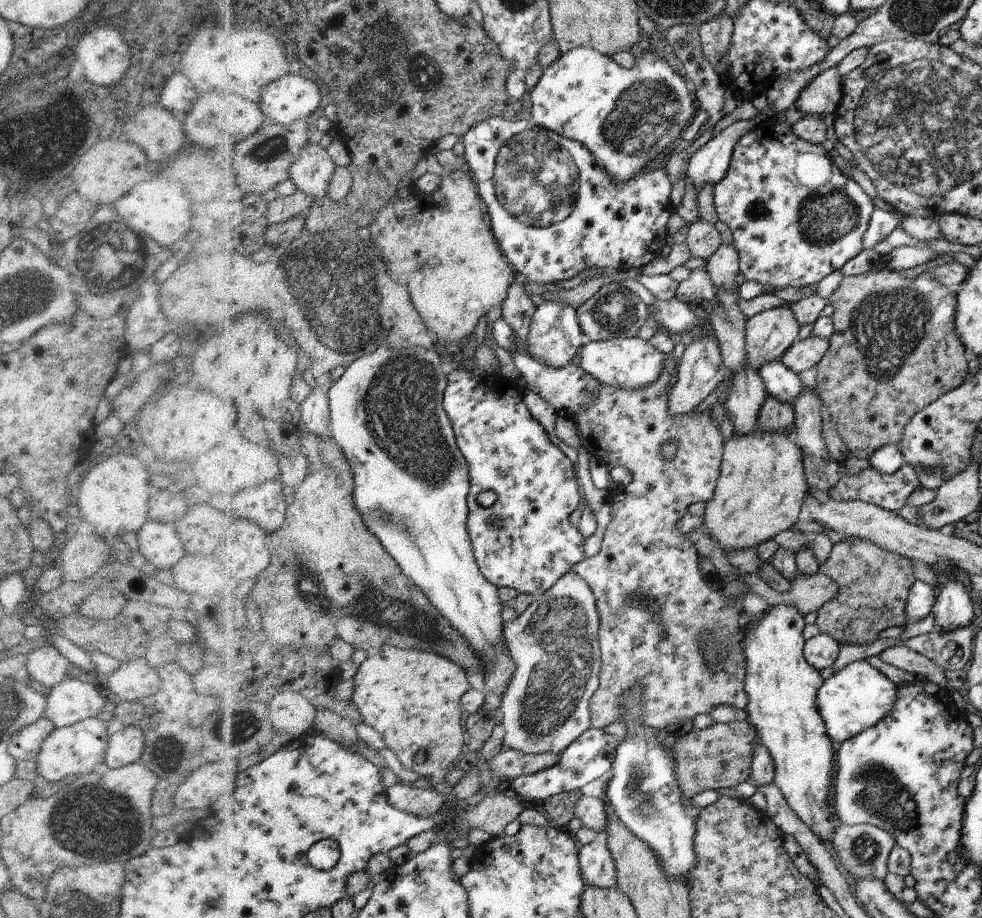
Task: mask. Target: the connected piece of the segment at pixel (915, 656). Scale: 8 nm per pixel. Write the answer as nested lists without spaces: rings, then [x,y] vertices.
[[[906,645],[888,647],[878,655],[878,658],[890,666],[907,670],[914,675],[923,674],[928,681],[932,681],[940,687],[947,684],[945,670],[941,666]]]

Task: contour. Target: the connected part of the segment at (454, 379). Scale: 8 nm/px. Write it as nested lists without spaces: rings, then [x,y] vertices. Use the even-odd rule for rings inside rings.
[[[454,370],[449,375],[449,387],[445,392],[445,407],[449,412],[450,418],[453,420],[460,448],[462,452],[465,452],[466,458],[470,463],[470,538],[473,546],[473,553],[482,574],[495,585],[513,588],[520,594],[522,594],[522,592],[524,592],[524,594],[532,594],[533,596],[544,594],[550,587],[553,587],[554,584],[557,583],[557,580],[560,580],[567,572],[572,571],[574,566],[584,558],[584,536],[582,536],[582,532],[580,532],[579,528],[572,526],[570,520],[568,520],[570,514],[572,514],[572,512],[578,508],[578,504],[580,504],[579,482],[576,482],[572,462],[560,452],[560,448],[556,448],[556,446],[548,440],[546,430],[542,428],[542,424],[540,424],[538,420],[532,418],[530,410],[526,408],[526,404],[524,404],[524,400],[522,400],[522,394],[520,394],[517,384],[513,383],[511,379],[507,379],[501,375],[486,375],[478,370],[473,372]],[[485,490],[492,490],[497,496],[496,502],[489,508],[480,506],[476,501],[478,494]]]

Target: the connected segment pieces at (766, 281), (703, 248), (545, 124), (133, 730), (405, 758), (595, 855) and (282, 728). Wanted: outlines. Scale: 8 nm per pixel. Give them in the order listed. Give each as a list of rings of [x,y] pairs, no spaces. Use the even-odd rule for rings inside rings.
[[[762,126],[752,129],[744,136],[741,136],[734,145],[726,176],[714,185],[713,201],[719,220],[723,224],[727,224],[728,228],[732,231],[734,239],[733,244],[737,252],[740,253],[741,271],[747,282],[756,281],[762,283],[767,289],[773,286],[778,289],[787,286],[810,286],[810,284],[817,284],[822,278],[826,278],[828,274],[834,272],[834,270],[841,269],[848,260],[852,260],[854,256],[858,256],[863,250],[862,238],[864,238],[864,232],[866,232],[866,228],[868,228],[868,222],[870,222],[872,210],[875,209],[875,205],[872,204],[870,196],[854,182],[852,177],[848,180],[848,178],[834,166],[830,154],[826,154],[828,151],[830,150],[824,148],[822,143],[812,144],[810,141],[799,137],[797,133],[793,131],[792,126],[783,128],[779,128],[778,126],[765,128]]]
[[[698,220],[686,226],[686,243],[692,257],[710,258],[721,245],[720,234],[713,224]]]
[[[574,47],[567,53],[560,54],[554,64],[544,68],[543,76],[530,92],[530,122],[534,128],[555,132],[585,144],[609,170],[610,176],[619,183],[636,179],[646,162],[650,162],[664,150],[666,142],[678,138],[682,126],[694,114],[692,98],[686,90],[684,80],[676,76],[664,60],[651,52],[642,58],[637,57],[636,61],[636,66],[626,69],[612,57],[590,47]]]
[[[128,725],[116,730],[109,737],[105,763],[117,769],[138,762],[145,749],[145,736],[138,725]]]
[[[385,645],[362,663],[355,676],[352,700],[359,706],[365,724],[382,734],[404,768],[446,778],[466,748],[463,700],[471,689],[468,680],[466,668],[446,655]]]
[[[602,838],[583,845],[580,857],[586,887],[610,889],[616,886],[615,862]]]
[[[299,692],[280,693],[270,705],[270,716],[278,732],[287,732],[293,739],[312,732],[317,723],[318,708]]]

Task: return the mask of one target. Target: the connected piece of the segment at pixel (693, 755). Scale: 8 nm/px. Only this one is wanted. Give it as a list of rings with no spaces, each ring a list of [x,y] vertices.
[[[746,721],[712,724],[703,729],[691,730],[676,737],[673,744],[674,762],[683,795],[690,801],[704,790],[732,788],[750,779],[753,750],[758,744],[757,730]]]

